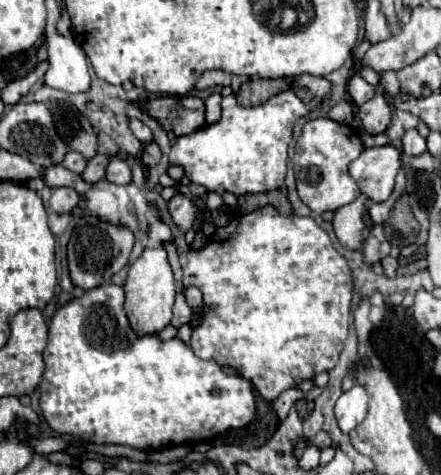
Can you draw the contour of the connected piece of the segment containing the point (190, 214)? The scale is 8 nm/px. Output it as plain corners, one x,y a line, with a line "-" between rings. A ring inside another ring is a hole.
176,193
176,195
170,199
170,203
168,203
168,211
170,211
172,219
176,221
176,225
178,225
180,229
188,231
188,229
194,227
194,221
196,221
200,209
198,209
196,201
188,199
188,197
182,195
182,193

